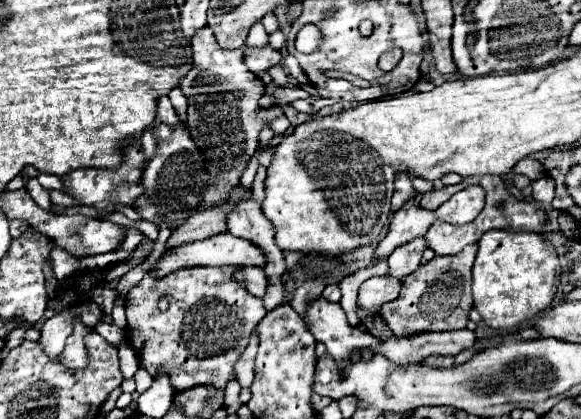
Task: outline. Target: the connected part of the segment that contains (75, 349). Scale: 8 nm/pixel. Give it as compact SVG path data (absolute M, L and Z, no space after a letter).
M80 320L74 324L74 332L68 338L68 344L64 346L64 352L60 354L60 362L72 370L84 368L88 364L88 350L84 346L84 336L90 332L90 328L84 328Z

